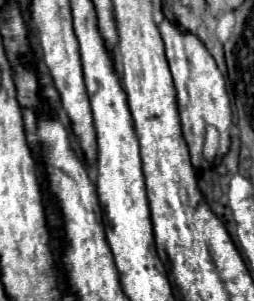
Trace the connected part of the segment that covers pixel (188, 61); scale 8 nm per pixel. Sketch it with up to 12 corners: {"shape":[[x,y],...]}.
{"shape":[[159,23],[191,163],[207,125],[229,151],[225,79],[199,37]]}

